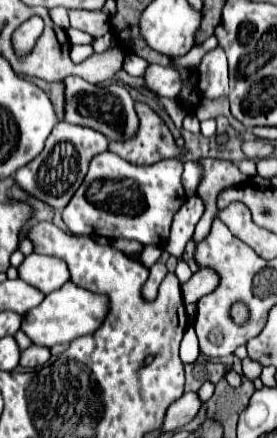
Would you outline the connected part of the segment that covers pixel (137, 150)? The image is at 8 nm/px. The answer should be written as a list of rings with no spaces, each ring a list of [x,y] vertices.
[[[136,101],[134,107],[140,119],[140,127],[132,139],[110,141],[108,149],[112,153],[134,165],[152,165],[162,159],[184,155],[184,149],[174,143],[174,137],[160,115],[156,115],[146,103],[140,101]]]

